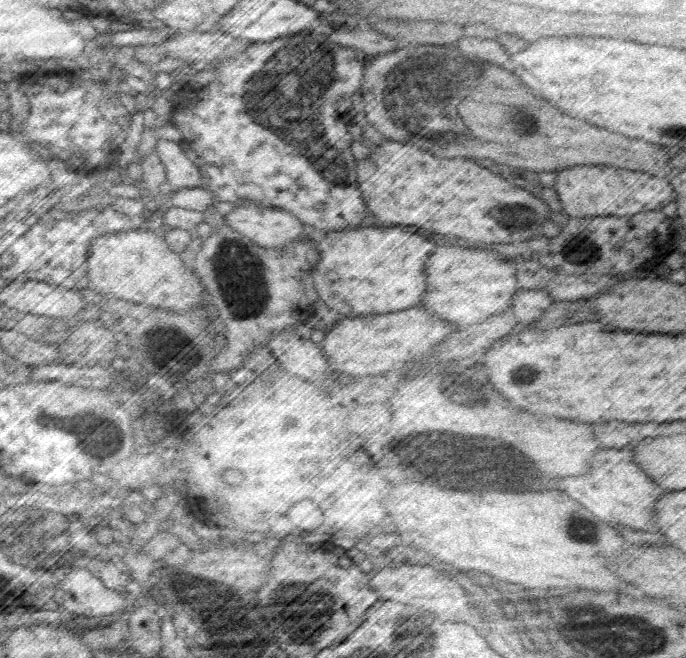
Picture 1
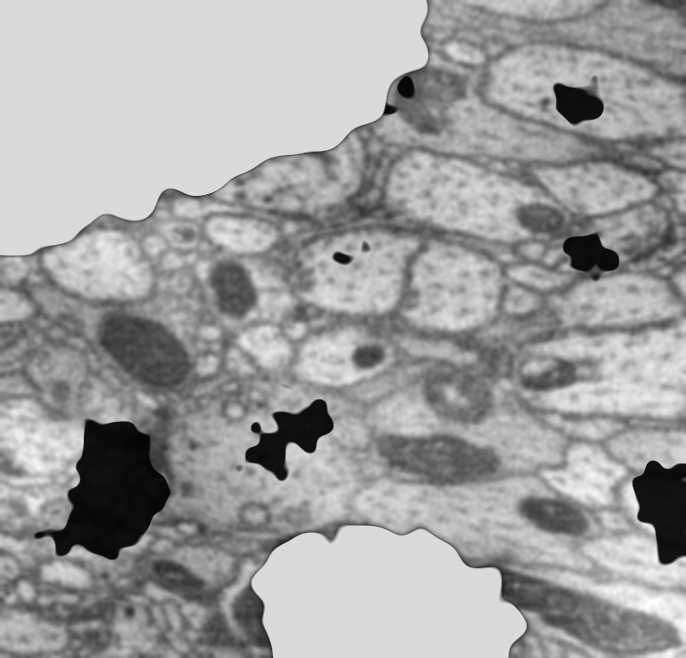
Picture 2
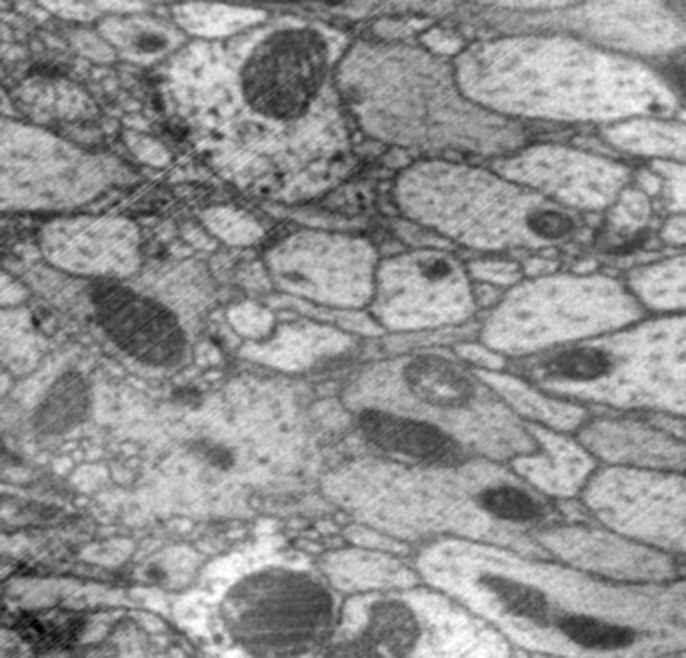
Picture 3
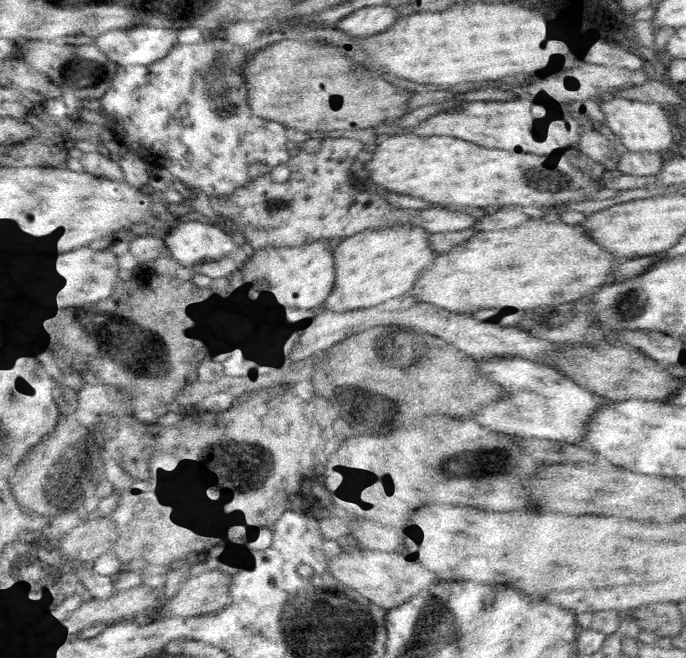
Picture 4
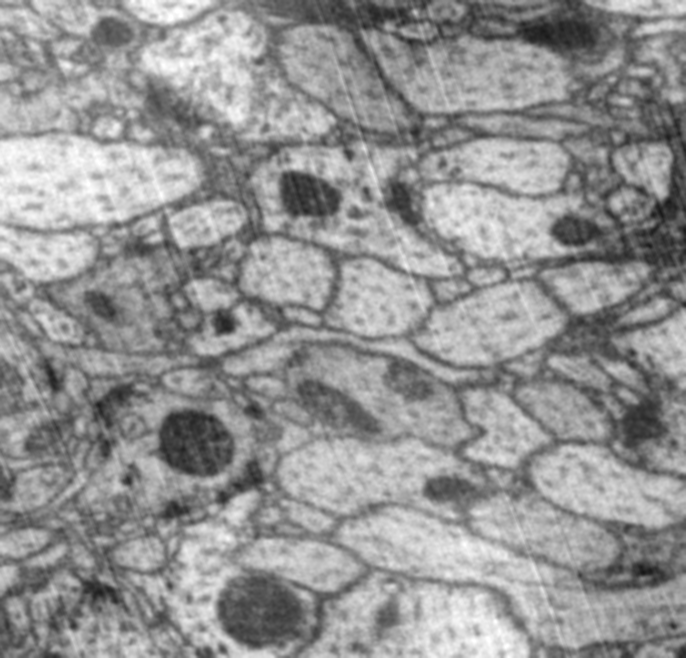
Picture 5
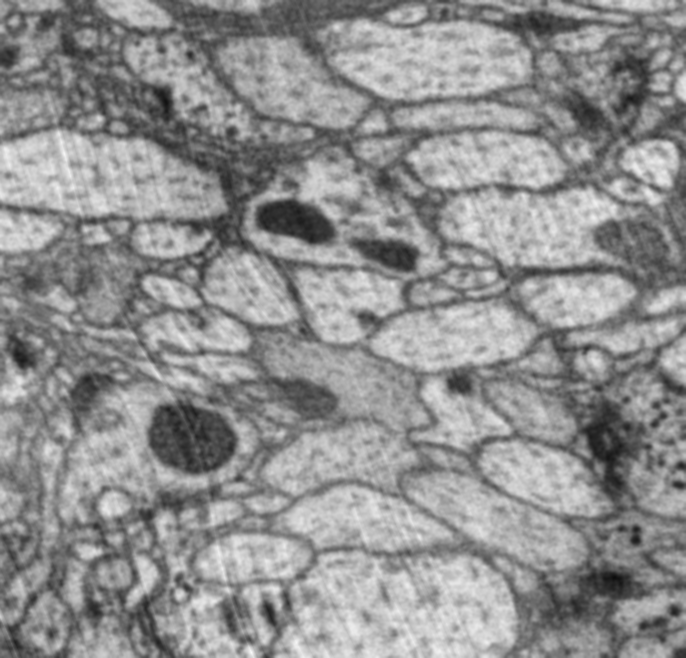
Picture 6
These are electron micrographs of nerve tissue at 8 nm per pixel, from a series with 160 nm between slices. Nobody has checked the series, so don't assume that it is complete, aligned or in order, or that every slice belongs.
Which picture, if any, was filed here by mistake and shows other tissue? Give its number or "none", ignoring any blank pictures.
none

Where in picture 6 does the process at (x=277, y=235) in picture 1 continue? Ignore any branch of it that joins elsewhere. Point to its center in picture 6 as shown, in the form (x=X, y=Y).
(x=155, y=240)

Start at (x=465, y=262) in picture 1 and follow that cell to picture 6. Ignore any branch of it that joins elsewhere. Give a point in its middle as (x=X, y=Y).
(x=344, y=307)

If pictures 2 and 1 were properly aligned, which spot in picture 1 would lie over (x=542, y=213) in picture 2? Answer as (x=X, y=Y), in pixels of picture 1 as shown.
(x=534, y=215)

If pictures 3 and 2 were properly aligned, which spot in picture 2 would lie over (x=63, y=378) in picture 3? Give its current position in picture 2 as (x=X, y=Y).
(x=50, y=387)

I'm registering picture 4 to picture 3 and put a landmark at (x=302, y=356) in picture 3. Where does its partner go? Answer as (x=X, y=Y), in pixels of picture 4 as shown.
(x=301, y=356)

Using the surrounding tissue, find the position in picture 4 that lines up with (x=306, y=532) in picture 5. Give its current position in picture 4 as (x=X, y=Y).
(x=344, y=540)

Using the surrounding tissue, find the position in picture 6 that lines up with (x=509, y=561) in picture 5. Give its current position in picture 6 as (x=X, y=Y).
(x=497, y=555)

